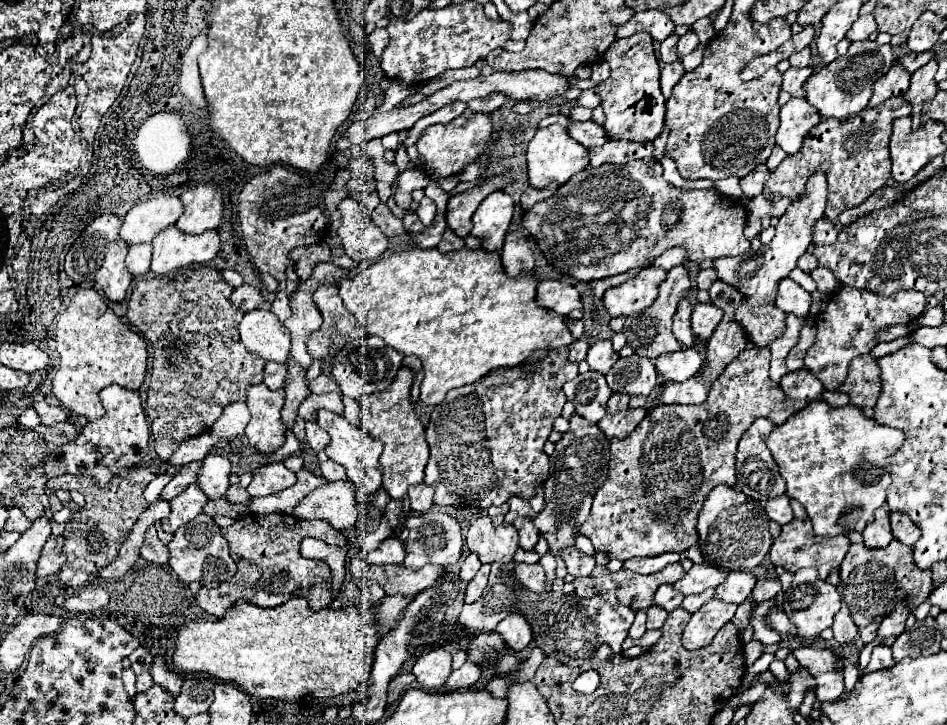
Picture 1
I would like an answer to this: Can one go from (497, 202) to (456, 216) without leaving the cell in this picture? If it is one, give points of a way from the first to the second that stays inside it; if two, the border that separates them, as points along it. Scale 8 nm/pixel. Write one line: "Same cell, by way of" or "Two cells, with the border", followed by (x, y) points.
Two cells, with the border (470, 234), (470, 231), (473, 229), (472, 217), (480, 203), (488, 195), (496, 191), (503, 191)

